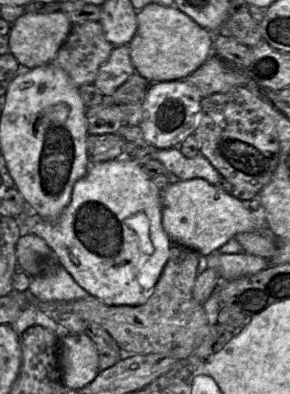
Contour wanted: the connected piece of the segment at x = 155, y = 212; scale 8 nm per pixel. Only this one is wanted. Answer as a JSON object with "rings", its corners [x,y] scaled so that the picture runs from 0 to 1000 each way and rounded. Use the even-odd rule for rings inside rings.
{"rings":[[[403,401],[393,406],[310,416],[293,447],[259,464],[241,510],[203,553],[190,561],[159,558],[110,533],[93,530],[90,548],[79,558],[76,591],[117,594],[152,607],[179,632],[200,670],[228,683],[252,708],[290,736],[297,736],[310,751],[321,751],[379,777],[476,777],[500,769],[524,746],[524,739],[586,650],[593,612],[559,576],[555,490],[559,485],[548,485],[534,472],[521,452],[497,437],[490,421],[466,416],[438,401]]]}

